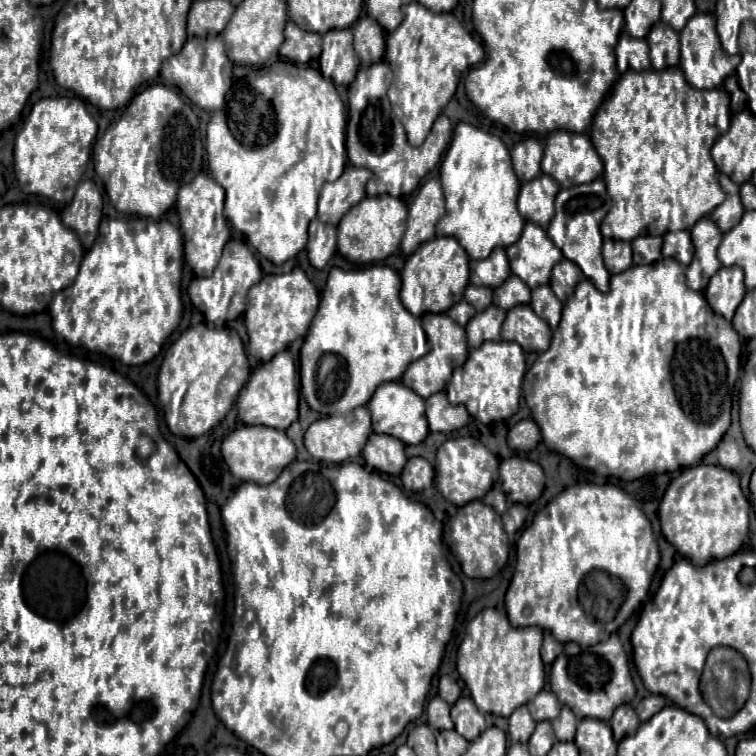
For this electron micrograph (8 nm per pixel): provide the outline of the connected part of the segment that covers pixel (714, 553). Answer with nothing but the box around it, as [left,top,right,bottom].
[658,464,750,566]

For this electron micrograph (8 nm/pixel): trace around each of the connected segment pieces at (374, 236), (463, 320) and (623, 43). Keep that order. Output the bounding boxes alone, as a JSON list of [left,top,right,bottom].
[[337,196,408,264],[448,302,476,326],[616,32,650,74]]

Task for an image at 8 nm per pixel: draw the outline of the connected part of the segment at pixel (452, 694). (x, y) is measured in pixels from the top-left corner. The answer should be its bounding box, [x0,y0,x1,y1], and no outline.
[438,676,460,704]

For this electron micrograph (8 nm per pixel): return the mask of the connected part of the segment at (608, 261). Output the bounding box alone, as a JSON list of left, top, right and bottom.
[604,240,632,274]

